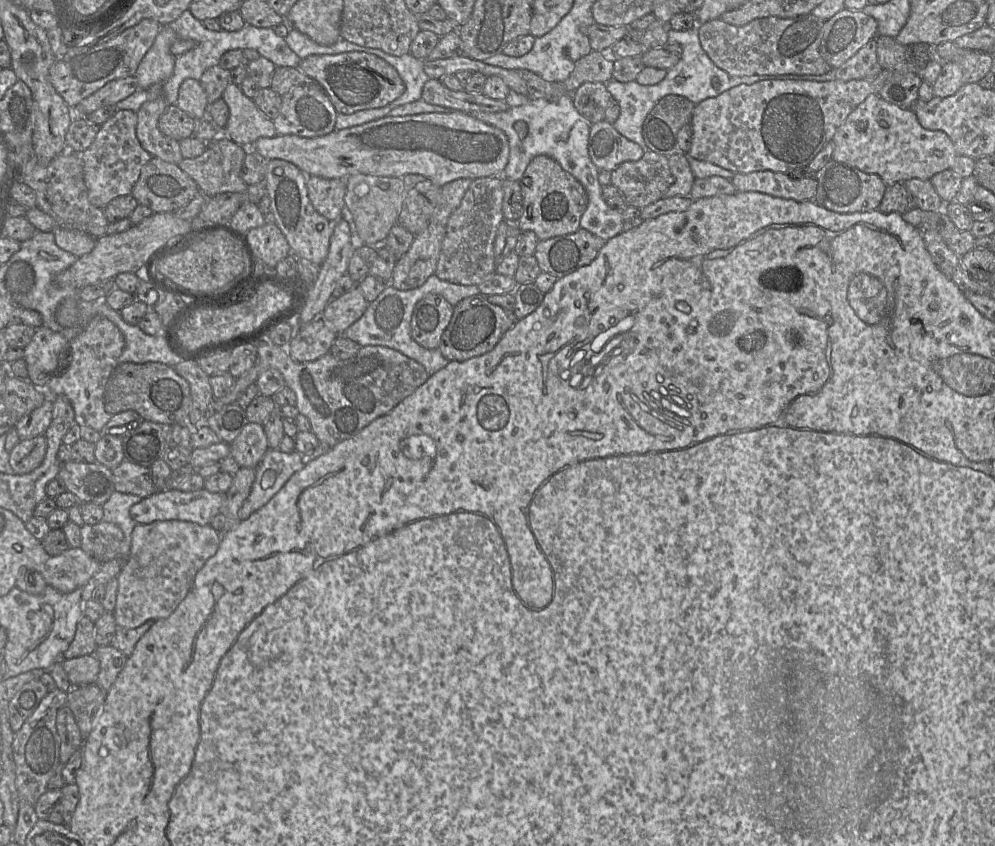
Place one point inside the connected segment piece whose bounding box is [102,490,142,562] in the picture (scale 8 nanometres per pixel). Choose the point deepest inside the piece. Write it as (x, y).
(116, 510)

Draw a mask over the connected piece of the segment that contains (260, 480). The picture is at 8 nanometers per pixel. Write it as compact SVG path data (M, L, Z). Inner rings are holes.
M268 449L255 468L255 480L249 496L238 512L243 521L266 505L285 485L290 477L304 467L302 455L296 450L291 453L279 449Z

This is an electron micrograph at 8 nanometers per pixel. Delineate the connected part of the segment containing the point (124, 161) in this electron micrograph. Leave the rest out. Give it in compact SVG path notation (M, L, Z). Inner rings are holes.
M118 110L103 123L92 144L83 151L83 175L90 203L98 208L105 206L114 198L130 195L139 179L142 167L151 160L152 155L144 150L136 136L137 114L132 110Z

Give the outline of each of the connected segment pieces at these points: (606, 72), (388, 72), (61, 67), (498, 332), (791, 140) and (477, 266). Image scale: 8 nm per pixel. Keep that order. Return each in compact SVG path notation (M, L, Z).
M591 51L575 62L569 77L563 82L569 93L573 93L585 82L606 83L612 79L613 60L608 54Z
M365 52L310 55L300 61L298 69L319 84L339 114L384 107L405 91L405 84L395 68L378 56Z
M143 19L118 36L73 57L56 57L50 68L50 82L69 107L75 107L106 83L135 75L137 68L153 45L162 25L153 19Z
M469 296L454 306L451 320L441 336L438 349L449 361L461 362L483 355L495 347L517 320L512 310L490 303L486 296Z
M904 55L904 61L902 63L897 64L896 66L894 66L892 68L889 68L889 69L882 69L881 72L876 77L874 77L873 79L860 79L860 80L849 80L849 81L832 80L832 81L825 81L825 82L818 82L818 81L811 81L811 80L764 80L764 81L755 82L751 85L746 85L746 84L737 85L737 86L732 87L731 89L721 93L720 95L718 95L716 97L707 98L707 99L705 99L705 100L703 100L700 103L695 105L695 108L694 108L693 114L692 114L692 118L691 118L691 121L690 121L690 125L691 125L692 132L693 132L692 142L691 142L691 147L690 147L690 149L689 149L689 151L686 155L688 155L688 157L692 157L692 158L695 158L695 159L698 159L698 160L713 163L715 165L718 165L722 168L725 168L725 169L733 172L735 174L736 173L750 173L750 172L763 171L763 170L787 173L787 172L790 172L791 170L794 170L796 168L807 166L813 160L813 158L823 149L823 147L827 143L830 143L832 141L837 129L844 123L844 121L847 119L848 115L859 104L861 104L870 94L878 94L879 91L881 90L881 88L885 84L887 84L888 82L890 82L892 79L894 79L898 76L905 76L908 73L916 73L916 67L911 65L911 64L906 64L905 63L905 55Z
M501 176L472 181L460 205L448 219L434 274L438 278L454 284L478 286L496 273L494 242L498 227L504 220L502 182Z

